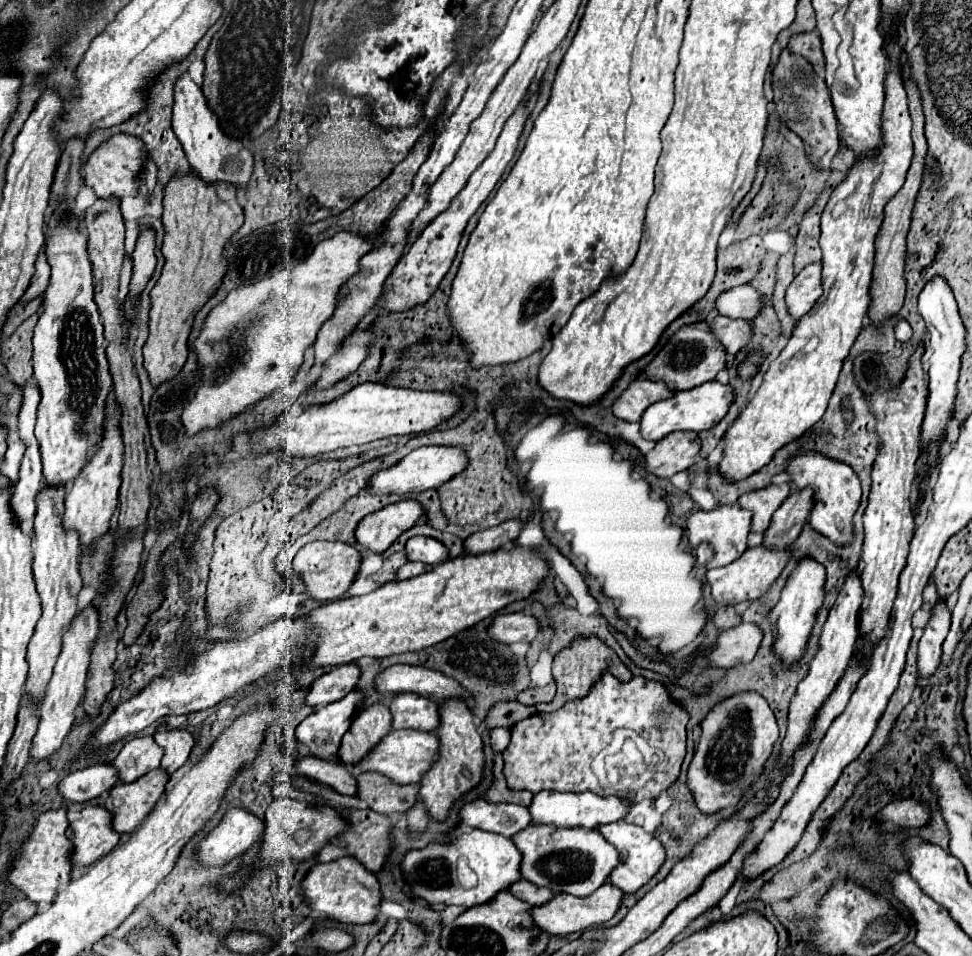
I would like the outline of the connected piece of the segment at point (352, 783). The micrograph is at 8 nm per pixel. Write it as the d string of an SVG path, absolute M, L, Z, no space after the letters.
M297 757L295 767L303 775L307 775L323 785L329 785L339 795L349 795L349 797L357 795L357 781L353 777L351 769L347 769L345 765L333 765L323 759L317 759L317 757Z

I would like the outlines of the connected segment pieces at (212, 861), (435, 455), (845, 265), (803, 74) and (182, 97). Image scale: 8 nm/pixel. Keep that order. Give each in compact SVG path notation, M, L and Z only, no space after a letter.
M229 809L223 817L221 825L217 825L199 845L197 855L199 861L213 867L225 865L237 855L245 853L263 833L263 823L253 817L253 813L245 813L245 809Z
M419 447L411 451L399 465L393 465L391 469L375 473L371 479L371 493L395 493L395 495L407 495L407 493L421 493L427 489L437 489L461 471L465 471L469 459L465 453L461 453L459 447Z
M885 41L885 51L889 73L885 77L883 147L877 157L861 159L853 165L851 173L833 191L823 211L819 241L823 251L823 295L817 305L797 321L787 347L775 361L771 361L755 397L725 431L719 473L727 481L741 481L757 473L781 447L797 441L823 417L843 359L849 355L849 349L863 327L865 309L869 305L869 285L873 279L875 237L883 221L883 209L889 197L893 197L893 191L901 189L913 157L907 93L899 75L903 49L899 41Z
M789 49L781 51L779 61L773 67L771 75L773 75L771 79L773 103L777 107L781 121L811 147L811 155L809 155L811 163L817 169L829 169L831 159L839 149L839 133L825 79L813 71L811 63L805 57L801 55L795 57Z
M189 75L181 77L175 85L175 105L173 105L173 131L183 145L185 157L197 177L201 177L205 183L215 185L215 183L227 183L235 189L247 187L251 175L253 175L253 155L251 151L237 141L235 137L227 135L221 125L217 115L209 109L207 99L203 91L193 83Z

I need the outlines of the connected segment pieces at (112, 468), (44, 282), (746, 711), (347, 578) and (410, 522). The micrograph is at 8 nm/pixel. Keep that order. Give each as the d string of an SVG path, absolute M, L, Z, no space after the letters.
M107 403L105 407L107 421L105 421L105 439L97 447L97 453L89 459L89 465L81 471L81 477L73 483L69 497L65 501L65 515L63 515L63 529L75 531L79 535L81 545L93 545L99 537L109 531L109 521L117 509L117 493L121 485L121 457L123 457L123 441L117 429L117 403Z
M41 249L39 251L39 257L37 257L37 261L35 261L35 275L33 275L33 279L31 279L31 285L29 285L29 289L27 289L27 293L21 297L21 301L31 301L31 299L35 299L37 295L41 295L45 289L47 289L47 285L49 285L49 273L51 273L51 269L49 269L49 263L47 263L47 257L45 257L45 249Z
M741 693L715 705L701 723L701 741L689 765L687 785L695 793L701 813L735 807L743 791L759 779L779 737L779 727L767 701L759 693Z
M313 541L297 553L293 567L301 573L305 585L307 585L309 597L319 599L319 601L333 601L333 599L343 597L347 593L347 589L351 587L351 583L355 581L355 577L361 569L361 553L349 543Z
M405 499L387 505L381 511L367 515L359 523L355 531L355 543L359 543L361 549L367 549L371 553L383 553L403 531L411 529L421 519L421 515L423 507L415 499Z

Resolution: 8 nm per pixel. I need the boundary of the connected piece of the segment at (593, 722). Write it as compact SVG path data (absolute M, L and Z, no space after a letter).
M605 673L605 677L601 677L597 681L597 685L591 689L589 697L585 697L581 701L571 701L555 713L535 713L511 727L511 743L505 749L507 785L509 785L509 789L515 789L515 791L525 789L531 793L551 789L551 791L571 791L571 793L591 791L591 793L599 793L599 795L609 795L607 791L603 791L597 775L591 771L591 761L595 759L595 755L601 749L605 749L611 743L613 731L619 727L625 727L625 729L633 729L635 733L645 737L645 741L651 747L665 753L655 767L657 771L653 773L653 779L641 789L641 799L645 799L645 797L655 799L655 797L659 797L661 791L665 791L679 777L679 769L681 769L681 763L685 757L685 725L687 725L687 721L689 721L687 711L681 709L679 705L671 703L669 693L659 683L647 681L643 677L633 677L629 683L621 683L611 673Z

